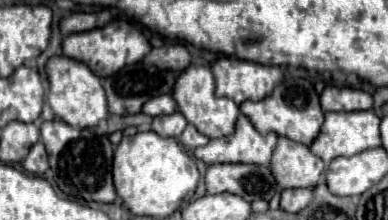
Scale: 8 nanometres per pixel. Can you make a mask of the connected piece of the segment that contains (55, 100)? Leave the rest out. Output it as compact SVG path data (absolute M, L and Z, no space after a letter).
M52 56L46 62L46 74L48 74L46 100L54 110L56 118L64 120L74 128L90 128L90 126L96 126L102 118L108 118L104 88L100 84L100 78L92 74L88 66L64 56Z

